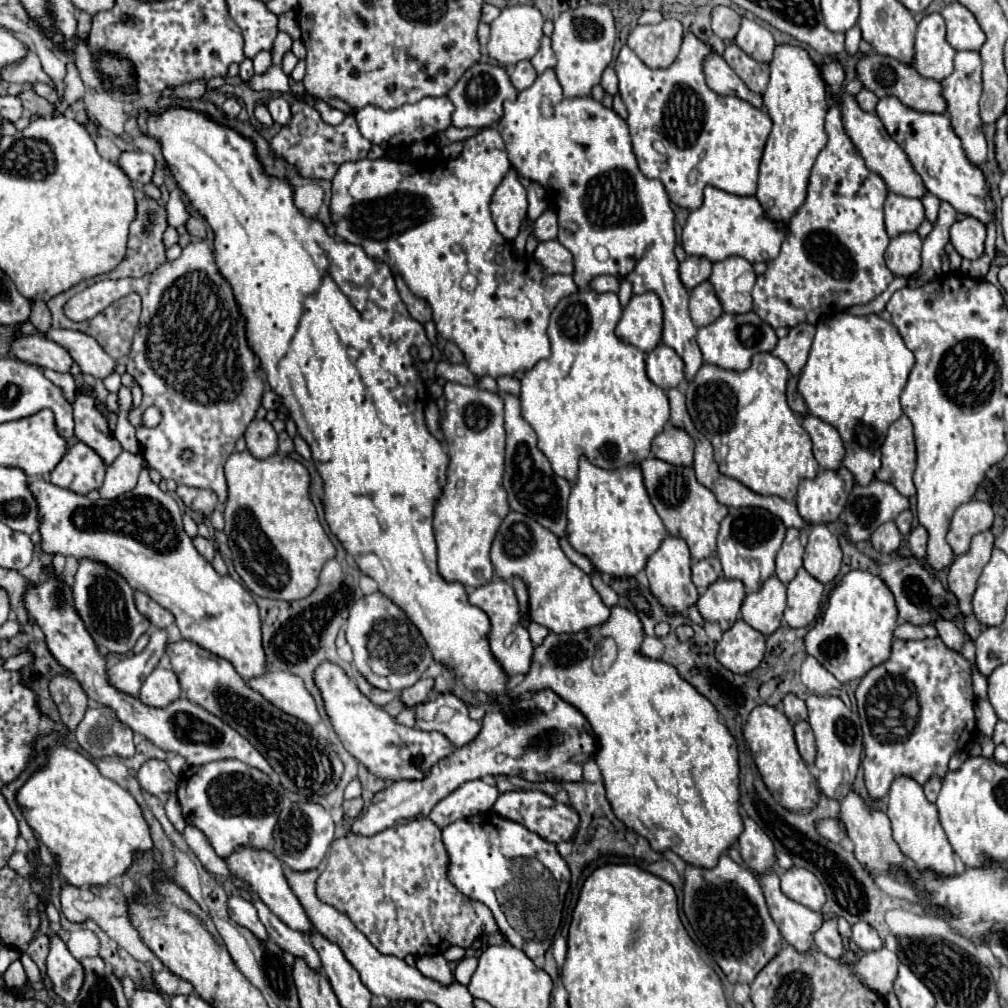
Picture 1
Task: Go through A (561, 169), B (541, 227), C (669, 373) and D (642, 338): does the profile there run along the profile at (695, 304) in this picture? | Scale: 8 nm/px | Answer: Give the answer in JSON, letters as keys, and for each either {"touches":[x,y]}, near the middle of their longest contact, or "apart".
{"A":{"touches":[689,312]},"B":"apart","C":"apart","D":"apart"}

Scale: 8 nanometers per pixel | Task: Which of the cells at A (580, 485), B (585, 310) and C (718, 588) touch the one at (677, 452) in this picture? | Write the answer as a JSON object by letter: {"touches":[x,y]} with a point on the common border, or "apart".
{"A":"apart","B":{"touches":[656,435]},"C":"apart"}

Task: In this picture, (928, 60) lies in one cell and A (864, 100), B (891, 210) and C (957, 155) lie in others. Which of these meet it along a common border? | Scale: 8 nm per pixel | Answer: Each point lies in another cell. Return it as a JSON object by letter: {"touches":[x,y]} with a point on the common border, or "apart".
{"A":"apart","B":"apart","C":"apart"}

